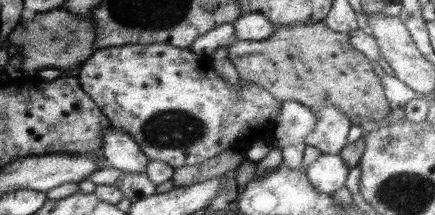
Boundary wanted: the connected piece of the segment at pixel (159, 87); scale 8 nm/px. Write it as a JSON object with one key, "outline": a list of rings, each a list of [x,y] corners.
{"outline":[[[127,44],[95,50],[91,58],[75,71],[86,94],[108,117],[110,125],[127,133],[150,160],[167,162],[174,169],[194,166],[229,149],[244,149],[256,141],[272,143],[275,118],[281,101],[267,89],[241,81],[241,91],[235,91],[213,70],[212,59],[195,54],[191,48],[169,44]]]}

